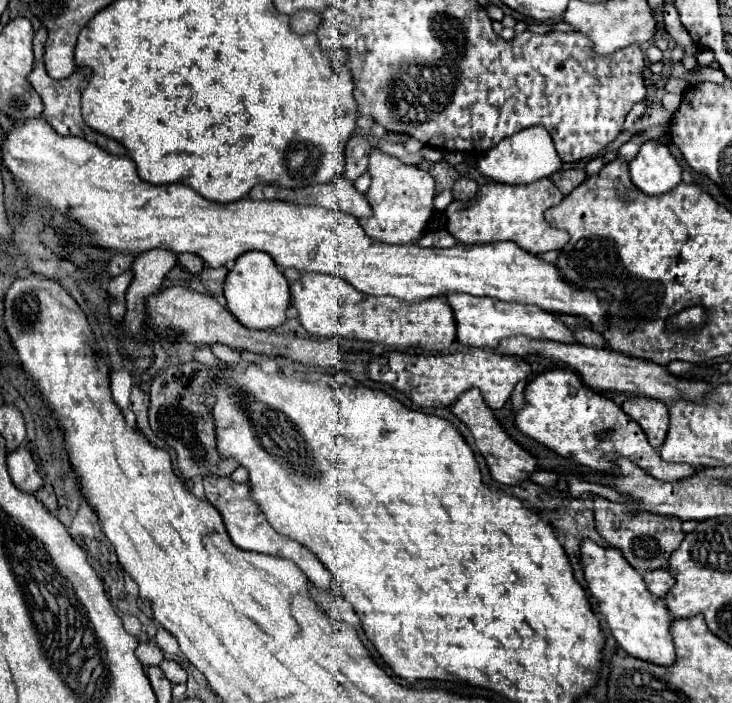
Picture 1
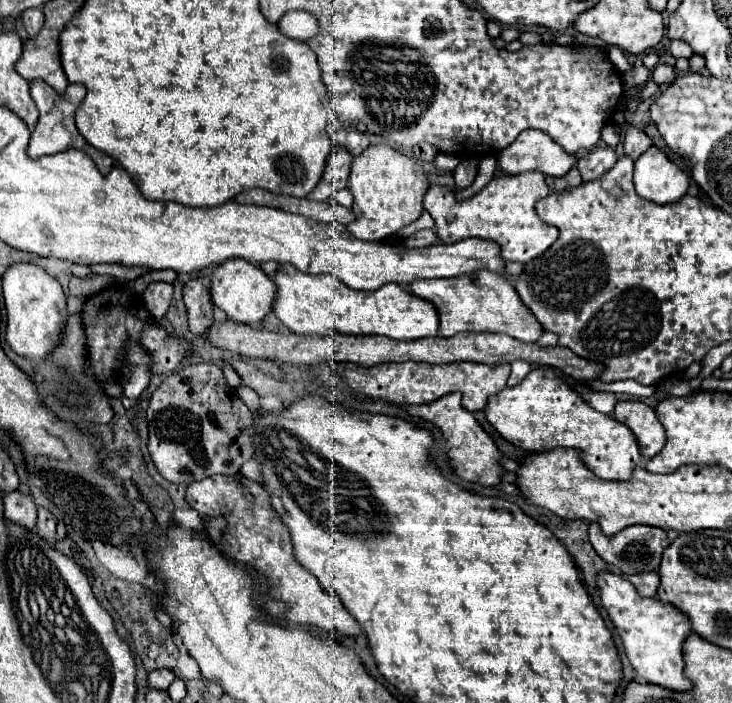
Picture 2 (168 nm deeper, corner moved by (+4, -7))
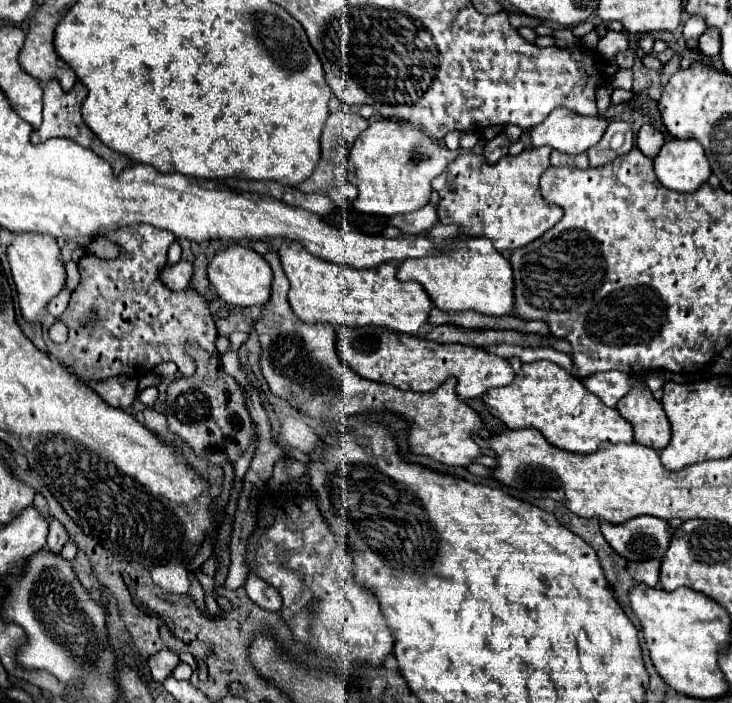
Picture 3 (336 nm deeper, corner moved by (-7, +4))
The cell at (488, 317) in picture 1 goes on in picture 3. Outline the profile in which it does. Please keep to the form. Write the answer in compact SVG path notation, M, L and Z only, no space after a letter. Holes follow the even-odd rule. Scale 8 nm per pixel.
M437 224L431 232L425 232L429 240L435 244L459 244L455 252L441 252L435 256L427 256L423 260L403 260L397 268L399 280L415 280L429 294L431 302L449 312L475 310L487 316L511 316L513 310L513 274L511 264L503 258L485 236L467 236L459 232L459 228L449 224Z

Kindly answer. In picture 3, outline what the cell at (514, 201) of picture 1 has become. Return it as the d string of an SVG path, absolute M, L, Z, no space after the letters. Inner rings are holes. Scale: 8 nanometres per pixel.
M547 146L527 148L517 156L503 156L495 164L487 164L481 156L455 158L433 180L433 190L439 194L439 222L463 226L471 236L487 236L497 250L515 250L533 242L563 216L563 210L545 202L539 192L539 178L549 168L551 150Z

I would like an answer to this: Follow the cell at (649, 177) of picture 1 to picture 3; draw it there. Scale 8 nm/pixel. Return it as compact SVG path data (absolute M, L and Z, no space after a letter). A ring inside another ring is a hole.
M667 140L653 162L659 182L675 192L695 192L711 176L709 160L697 140Z

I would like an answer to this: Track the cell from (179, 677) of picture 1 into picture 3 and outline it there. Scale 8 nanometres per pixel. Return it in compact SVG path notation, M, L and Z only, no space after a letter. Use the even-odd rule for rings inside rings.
M159 650L157 654L149 656L147 662L149 662L149 668L151 668L153 680L163 682L167 676L171 676L173 668L179 664L179 658L171 650Z

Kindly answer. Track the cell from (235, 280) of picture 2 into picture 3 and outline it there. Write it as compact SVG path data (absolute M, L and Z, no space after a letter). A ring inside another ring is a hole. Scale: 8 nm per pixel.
M233 244L225 250L219 250L213 256L213 260L209 262L207 274L209 274L209 282L211 282L213 290L217 292L217 296L231 306L239 306L239 308L263 306L269 300L271 280L273 280L271 268L263 260L263 256L259 256L255 250L251 250L247 246Z

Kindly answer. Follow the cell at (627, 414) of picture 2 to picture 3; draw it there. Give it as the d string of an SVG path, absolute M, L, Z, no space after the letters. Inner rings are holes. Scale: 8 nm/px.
M637 380L633 388L617 402L617 412L631 422L635 442L655 450L663 450L669 444L669 420L663 406L653 398L643 380Z

